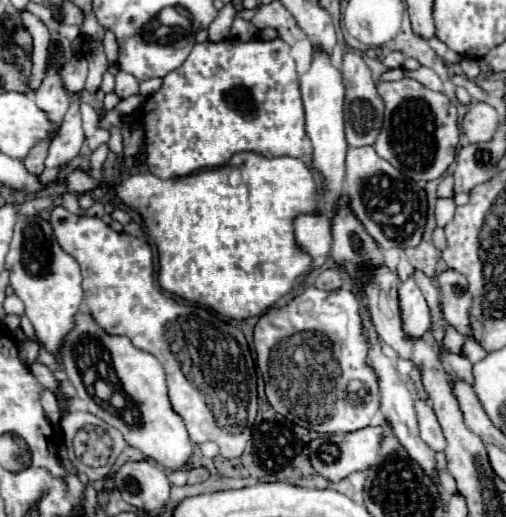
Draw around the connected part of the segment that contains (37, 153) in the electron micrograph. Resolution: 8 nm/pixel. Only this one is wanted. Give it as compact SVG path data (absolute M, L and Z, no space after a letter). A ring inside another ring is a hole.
M50 139L40 141L40 143L32 149L32 153L24 159L24 167L26 167L32 175L38 175L38 173L44 171L44 159L46 159L48 145L50 145Z

